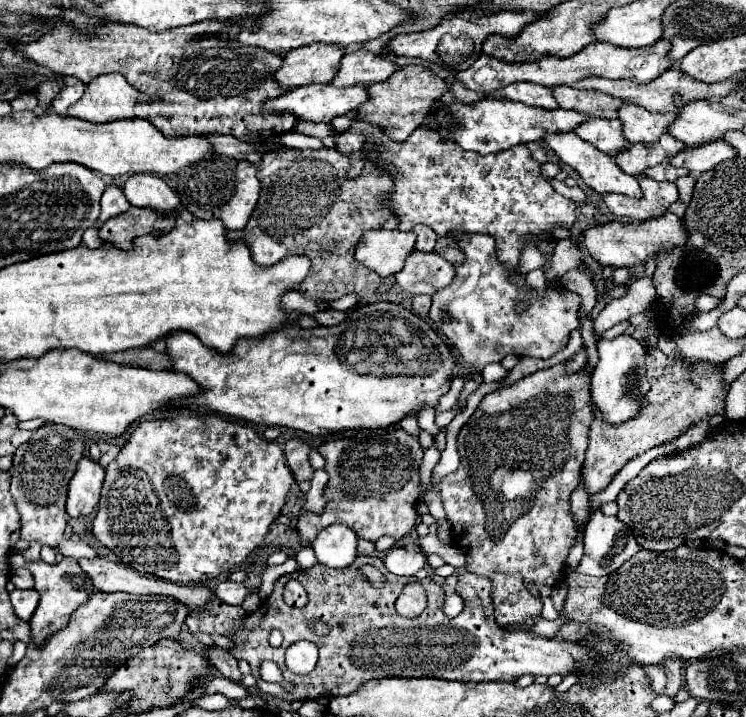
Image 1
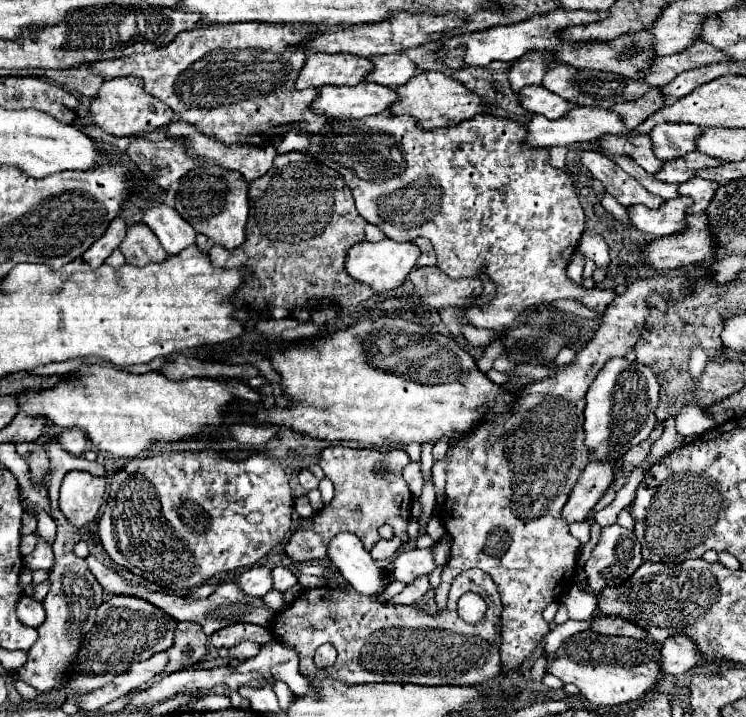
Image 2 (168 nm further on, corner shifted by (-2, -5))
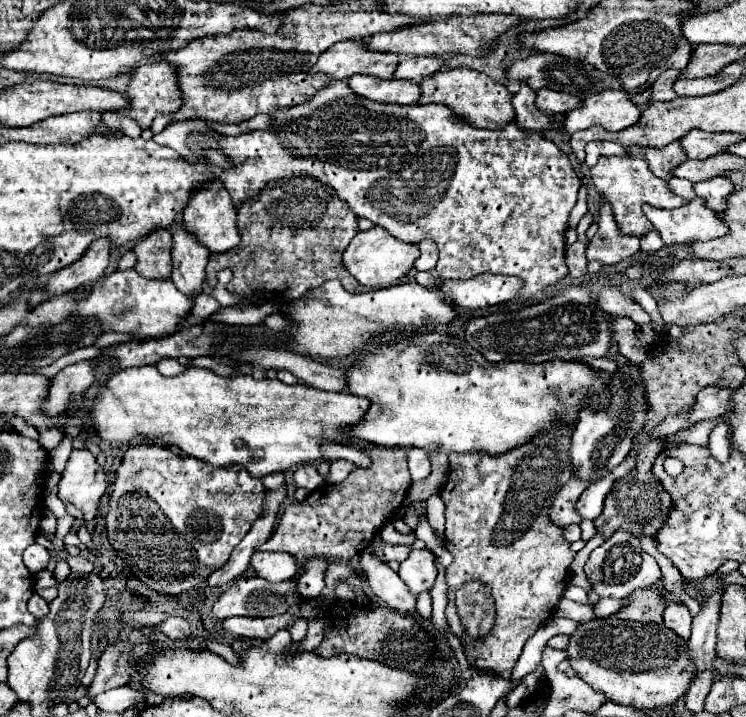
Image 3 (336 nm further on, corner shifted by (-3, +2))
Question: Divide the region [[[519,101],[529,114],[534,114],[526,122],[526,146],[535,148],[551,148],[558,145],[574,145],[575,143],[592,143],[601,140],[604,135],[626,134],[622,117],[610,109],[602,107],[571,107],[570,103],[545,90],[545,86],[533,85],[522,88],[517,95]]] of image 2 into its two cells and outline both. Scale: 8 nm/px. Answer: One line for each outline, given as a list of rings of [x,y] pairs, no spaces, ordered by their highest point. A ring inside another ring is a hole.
[[[542,85],[524,87],[517,96],[523,109],[529,114],[543,115],[546,119],[556,120],[570,112],[569,102],[545,90]]]
[[[574,106],[561,119],[546,119],[543,115],[534,114],[533,118],[526,122],[526,146],[535,148],[570,146],[587,141],[593,144],[594,141],[601,140],[604,135],[624,134],[626,134],[625,123],[618,113],[612,111],[612,108]]]

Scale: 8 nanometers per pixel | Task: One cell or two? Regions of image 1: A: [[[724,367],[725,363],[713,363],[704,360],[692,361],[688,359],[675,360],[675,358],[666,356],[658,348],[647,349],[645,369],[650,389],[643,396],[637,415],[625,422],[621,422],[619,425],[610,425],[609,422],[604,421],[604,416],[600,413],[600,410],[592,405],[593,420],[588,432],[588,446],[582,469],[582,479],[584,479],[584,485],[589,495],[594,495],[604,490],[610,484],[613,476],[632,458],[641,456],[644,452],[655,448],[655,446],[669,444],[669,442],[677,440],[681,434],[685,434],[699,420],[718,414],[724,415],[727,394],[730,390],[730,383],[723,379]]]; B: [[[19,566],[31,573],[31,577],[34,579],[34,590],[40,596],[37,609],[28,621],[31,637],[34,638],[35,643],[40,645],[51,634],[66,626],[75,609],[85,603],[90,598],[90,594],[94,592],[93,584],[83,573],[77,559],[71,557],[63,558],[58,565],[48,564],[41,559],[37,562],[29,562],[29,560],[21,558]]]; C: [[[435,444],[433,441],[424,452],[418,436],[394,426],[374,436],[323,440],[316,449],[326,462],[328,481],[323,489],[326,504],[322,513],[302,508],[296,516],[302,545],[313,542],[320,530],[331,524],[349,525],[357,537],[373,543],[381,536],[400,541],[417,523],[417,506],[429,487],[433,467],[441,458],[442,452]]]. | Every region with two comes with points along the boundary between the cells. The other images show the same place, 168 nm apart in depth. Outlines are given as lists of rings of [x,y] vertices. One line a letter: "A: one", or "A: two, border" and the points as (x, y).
A: one
B: one
C: two, border (424, 452), (419, 466), (421, 497)

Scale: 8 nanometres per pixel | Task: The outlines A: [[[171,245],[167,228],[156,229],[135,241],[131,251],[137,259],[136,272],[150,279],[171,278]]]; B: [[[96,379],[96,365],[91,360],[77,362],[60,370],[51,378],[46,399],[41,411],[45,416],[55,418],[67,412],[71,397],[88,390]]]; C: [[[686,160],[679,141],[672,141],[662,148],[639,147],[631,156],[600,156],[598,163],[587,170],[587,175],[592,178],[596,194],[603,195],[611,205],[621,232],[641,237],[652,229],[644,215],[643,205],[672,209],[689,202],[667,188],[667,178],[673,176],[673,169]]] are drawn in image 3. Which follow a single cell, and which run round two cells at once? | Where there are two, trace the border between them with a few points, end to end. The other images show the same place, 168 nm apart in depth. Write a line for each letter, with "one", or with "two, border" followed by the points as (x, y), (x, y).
A: one
B: one
C: two, border (636, 153), (647, 163), (647, 166), (655, 175), (666, 181)

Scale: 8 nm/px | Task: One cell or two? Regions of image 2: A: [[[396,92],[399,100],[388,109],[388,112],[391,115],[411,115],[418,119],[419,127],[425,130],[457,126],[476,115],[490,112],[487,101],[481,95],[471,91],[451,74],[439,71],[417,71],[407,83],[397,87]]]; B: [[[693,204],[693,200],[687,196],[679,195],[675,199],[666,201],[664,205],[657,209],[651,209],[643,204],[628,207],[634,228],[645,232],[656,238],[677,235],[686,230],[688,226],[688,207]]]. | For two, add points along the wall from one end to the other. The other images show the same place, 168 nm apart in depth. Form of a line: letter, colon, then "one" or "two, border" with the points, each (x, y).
A: one
B: one

